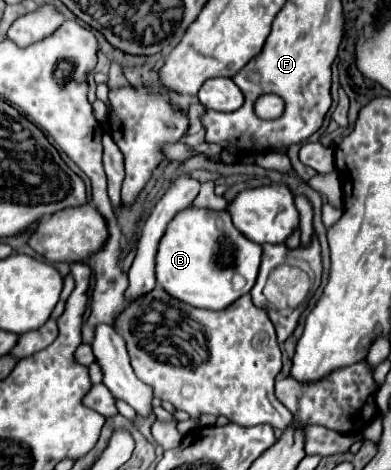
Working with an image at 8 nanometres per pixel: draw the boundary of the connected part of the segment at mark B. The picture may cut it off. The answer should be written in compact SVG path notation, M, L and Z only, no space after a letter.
M186 207L168 223L156 251L156 283L162 285L166 293L172 297L200 309L224 309L238 297L246 295L258 275L262 259L262 247L254 241L248 241L234 225L228 215L228 211L214 211L214 209L202 209L202 207Z

